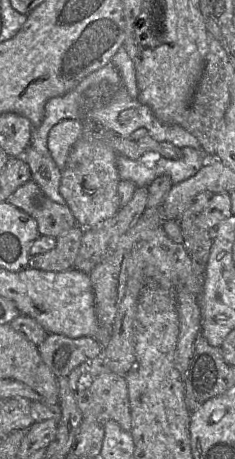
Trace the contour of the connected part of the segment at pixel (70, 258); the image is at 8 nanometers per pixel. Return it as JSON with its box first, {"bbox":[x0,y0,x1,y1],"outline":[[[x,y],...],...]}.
{"bbox":[29,225,84,272],"outline":[[[79,225],[74,226],[56,238],[56,246],[54,249],[32,256],[29,261],[29,266],[50,272],[63,272],[73,269],[83,236],[84,229]]]}

